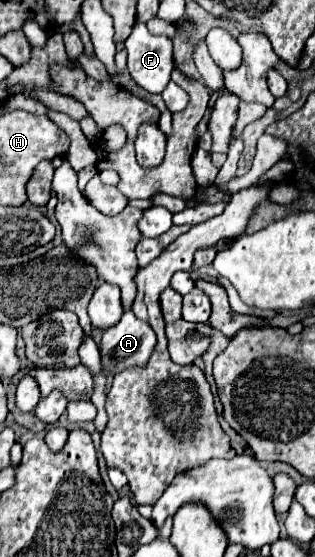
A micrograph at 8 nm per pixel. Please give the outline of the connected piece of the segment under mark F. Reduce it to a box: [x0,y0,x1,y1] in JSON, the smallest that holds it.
[125,22,174,94]

